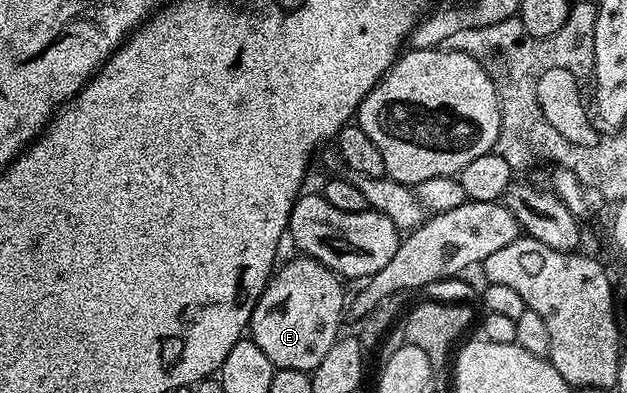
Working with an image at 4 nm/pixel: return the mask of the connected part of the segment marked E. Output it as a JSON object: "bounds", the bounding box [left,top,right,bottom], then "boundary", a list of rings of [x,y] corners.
{"bounds":[250,255,346,374],"boundary":[[[296,255],[293,261],[282,265],[273,272],[262,295],[256,299],[250,340],[262,347],[266,359],[270,359],[276,369],[311,374],[341,336],[340,320],[346,309],[345,282],[333,269],[326,268],[312,257]]]}

